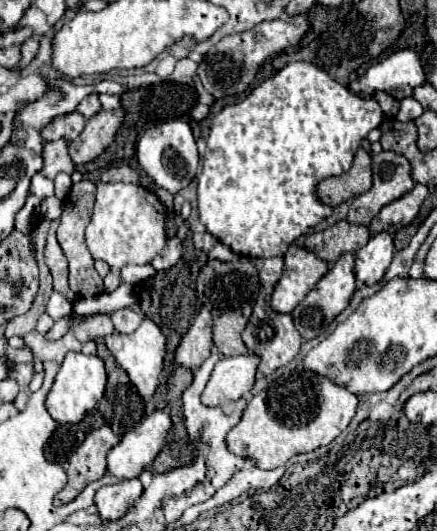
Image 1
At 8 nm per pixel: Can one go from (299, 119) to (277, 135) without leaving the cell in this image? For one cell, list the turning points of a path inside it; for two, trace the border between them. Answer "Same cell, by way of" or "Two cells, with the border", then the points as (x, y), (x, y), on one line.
Same cell, by way of (284, 122)

